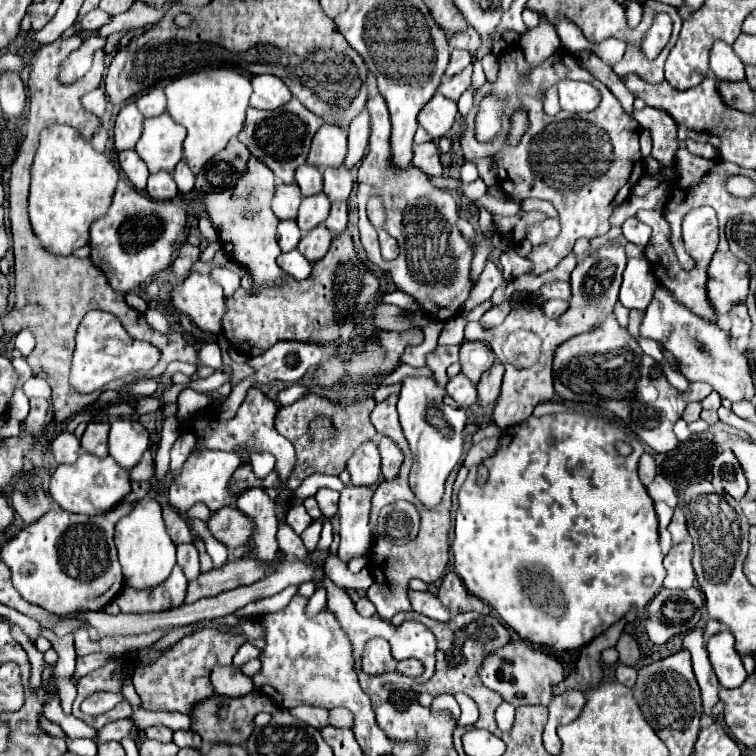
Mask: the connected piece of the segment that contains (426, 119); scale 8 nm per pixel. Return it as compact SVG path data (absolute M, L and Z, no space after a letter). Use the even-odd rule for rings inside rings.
M436 92L436 96L432 96L432 100L420 110L418 116L418 124L434 138L442 138L454 124L454 118L458 114L456 102L444 98L442 94Z

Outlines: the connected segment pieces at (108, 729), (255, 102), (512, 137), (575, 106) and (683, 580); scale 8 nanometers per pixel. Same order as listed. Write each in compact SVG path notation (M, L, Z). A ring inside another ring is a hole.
M122 718L122 720L116 720L116 722L110 722L110 724L102 726L96 732L94 742L96 744L108 742L108 740L120 742L122 738L132 738L132 740L138 740L140 738L140 728L132 722L132 718Z
M254 76L252 78L252 96L250 106L258 110L276 110L284 106L292 94L288 92L286 84L282 80L276 80L276 76Z
M518 110L516 114L512 114L510 126L512 126L512 128L510 128L510 134L508 134L508 138L506 138L506 144L516 146L516 144L520 142L522 134L524 134L526 128L528 128L528 114L526 114L524 110Z
M560 80L558 96L560 96L560 108L568 112L588 112L596 108L596 104L600 102L600 94L588 82Z
M684 540L670 548L670 552L664 556L664 566L668 570L664 588L684 590L684 588L694 586L696 574L694 574L690 560L692 560L692 542L690 540Z

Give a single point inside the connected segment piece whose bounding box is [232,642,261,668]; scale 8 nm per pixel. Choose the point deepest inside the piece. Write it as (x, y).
(247, 651)

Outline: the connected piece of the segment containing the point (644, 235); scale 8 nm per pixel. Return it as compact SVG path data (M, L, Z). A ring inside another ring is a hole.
M628 218L624 224L622 224L622 234L628 242L636 244L636 246L646 246L648 240L650 240L650 228L642 222L638 222L636 218Z

